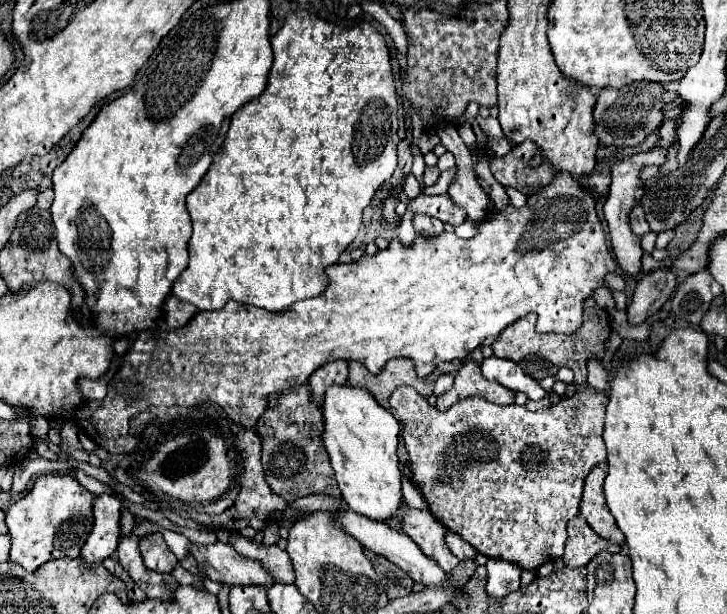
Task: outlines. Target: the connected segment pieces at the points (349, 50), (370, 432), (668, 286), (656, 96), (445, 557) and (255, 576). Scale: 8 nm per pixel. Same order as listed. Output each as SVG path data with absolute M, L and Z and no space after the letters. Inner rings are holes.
M299 11L299 13L287 15L285 25L277 31L277 35L271 37L271 47L273 47L273 65L269 71L265 91L257 99L245 103L231 117L231 127L227 131L227 137L225 137L221 149L215 153L207 175L201 179L201 183L187 197L187 211L193 221L193 235L189 239L189 265L175 279L171 295L177 295L181 301L195 305L199 311L219 310L229 299L239 303L251 303L255 307L263 307L269 311L281 311L285 307L291 307L295 301L321 295L329 285L329 279L325 277L325 269L329 265L337 263L339 255L357 237L363 209L369 205L375 191L385 181L391 179L391 175L397 167L399 123L397 123L395 83L393 83L387 41L375 27L371 27L369 23L363 23L353 29L343 29L343 27L335 27L331 23L325 23L323 19L319 19L311 13Z
M331 385L323 397L323 445L329 453L335 479L339 483L341 495L351 511L371 517L375 521L387 521L401 505L401 471L397 459L397 439L401 425L367 389L353 389L353 385Z
M655 271L645 275L635 289L635 295L627 307L629 325L645 323L655 311L659 311L665 301L675 291L675 275L671 271Z
M635 81L633 85L621 89L601 89L593 119L595 119L595 135L603 147L637 147L641 145L647 135L657 131L663 123L663 95L665 87L655 81Z
M407 503L401 507L403 511L403 533L409 535L429 557L439 561L443 571L451 571L459 559L445 547L445 527L429 513L429 509L415 509Z
M191 543L189 553L195 557L197 567L201 567L209 579L219 581L219 583L227 583L227 585L265 585L271 587L273 579L269 577L269 573L265 569L261 569L261 563L257 561L249 561L245 557L241 557L229 543L213 543L213 545L199 545L199 543Z

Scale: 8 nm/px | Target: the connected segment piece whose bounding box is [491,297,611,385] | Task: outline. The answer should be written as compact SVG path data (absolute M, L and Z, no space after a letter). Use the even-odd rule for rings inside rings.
M589 297L583 307L583 325L581 329L577 329L577 333L571 333L571 335L537 333L533 325L533 317L523 317L523 319L517 319L513 325L509 325L505 331L501 331L491 347L497 357L515 361L527 375L535 377L537 381L547 375L555 375L561 367L569 367L575 373L575 383L585 385L587 383L587 369L585 369L587 359L603 357L603 341L609 337L609 333L611 333L611 327L609 327L607 311L599 309L595 299Z

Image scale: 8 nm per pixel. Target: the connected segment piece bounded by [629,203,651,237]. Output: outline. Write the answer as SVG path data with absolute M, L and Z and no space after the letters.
M637 203L637 205L631 209L629 215L631 215L631 229L633 229L635 235L643 237L645 233L651 231L651 229L649 229L649 223L645 221L645 213L643 213L643 209L641 209L641 203Z

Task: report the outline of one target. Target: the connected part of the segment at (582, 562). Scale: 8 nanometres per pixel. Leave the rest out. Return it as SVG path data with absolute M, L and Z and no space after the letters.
M579 515L567 523L567 531L569 539L563 553L563 561L567 567L585 567L599 551L609 551L609 553L621 551L621 545L599 537L589 527L589 523Z

